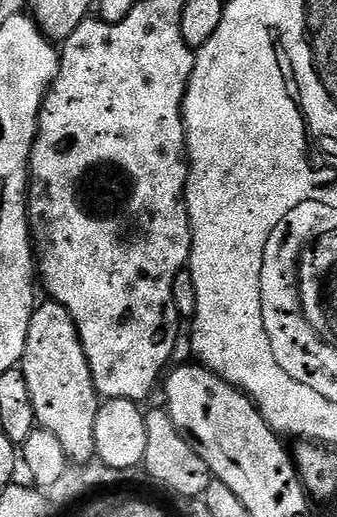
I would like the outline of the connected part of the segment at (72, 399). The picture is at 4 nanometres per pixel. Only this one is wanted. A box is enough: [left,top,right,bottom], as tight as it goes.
[19,299,99,466]

